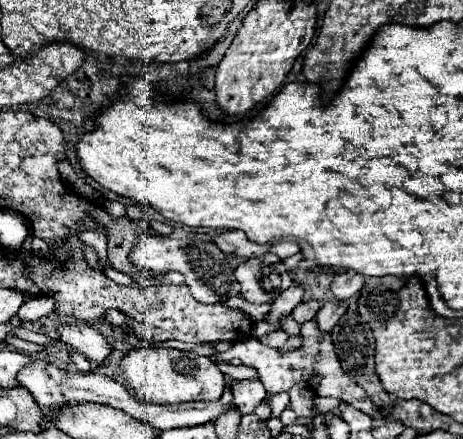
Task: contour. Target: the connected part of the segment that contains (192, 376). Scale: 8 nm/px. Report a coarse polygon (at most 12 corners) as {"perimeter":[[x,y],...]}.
{"perimeter":[[139,348],[121,372],[141,402],[217,402],[223,374],[193,352]]}

